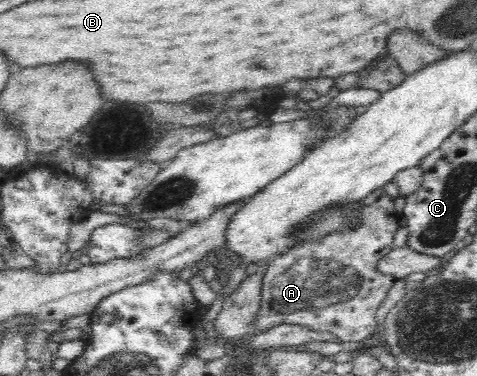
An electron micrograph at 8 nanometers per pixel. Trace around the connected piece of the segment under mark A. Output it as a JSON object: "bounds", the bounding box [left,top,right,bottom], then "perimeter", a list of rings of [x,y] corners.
{"bounds":[254,188,401,342],"perimeter":[[[383,188],[373,190],[363,201],[358,222],[344,230],[322,236],[316,242],[294,246],[292,250],[276,256],[267,267],[261,287],[260,310],[256,314],[254,327],[266,331],[281,325],[300,325],[318,333],[329,333],[344,342],[361,342],[377,334],[376,312],[394,286],[396,278],[376,271],[376,262],[395,249],[393,238],[398,230],[401,214],[394,209],[394,199]]]}

